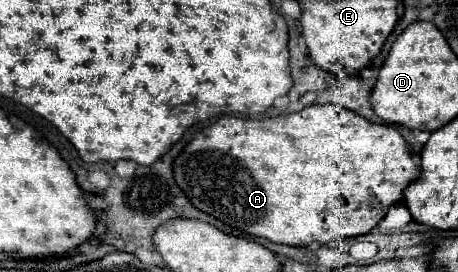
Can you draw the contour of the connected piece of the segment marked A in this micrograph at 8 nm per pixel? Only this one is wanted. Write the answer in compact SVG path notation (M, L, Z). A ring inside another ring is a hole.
M307 106L297 114L285 114L285 116L267 118L267 120L251 120L251 118L245 120L245 118L225 114L225 116L221 116L221 122L207 126L207 136L197 134L175 160L175 180L179 180L179 186L183 188L183 192L187 192L187 198L199 210L219 218L221 222L225 222L245 234L265 238L265 240L277 242L277 244L287 244L287 246L309 246L309 244L325 246L325 244L333 244L337 240L369 234L385 218L385 214L391 206L403 202L403 192L405 192L407 184L411 184L419 176L421 176L421 168L413 162L409 144L405 142L405 138L401 136L401 132L397 128L369 122L367 118L359 116L353 110L347 110L343 106Z

